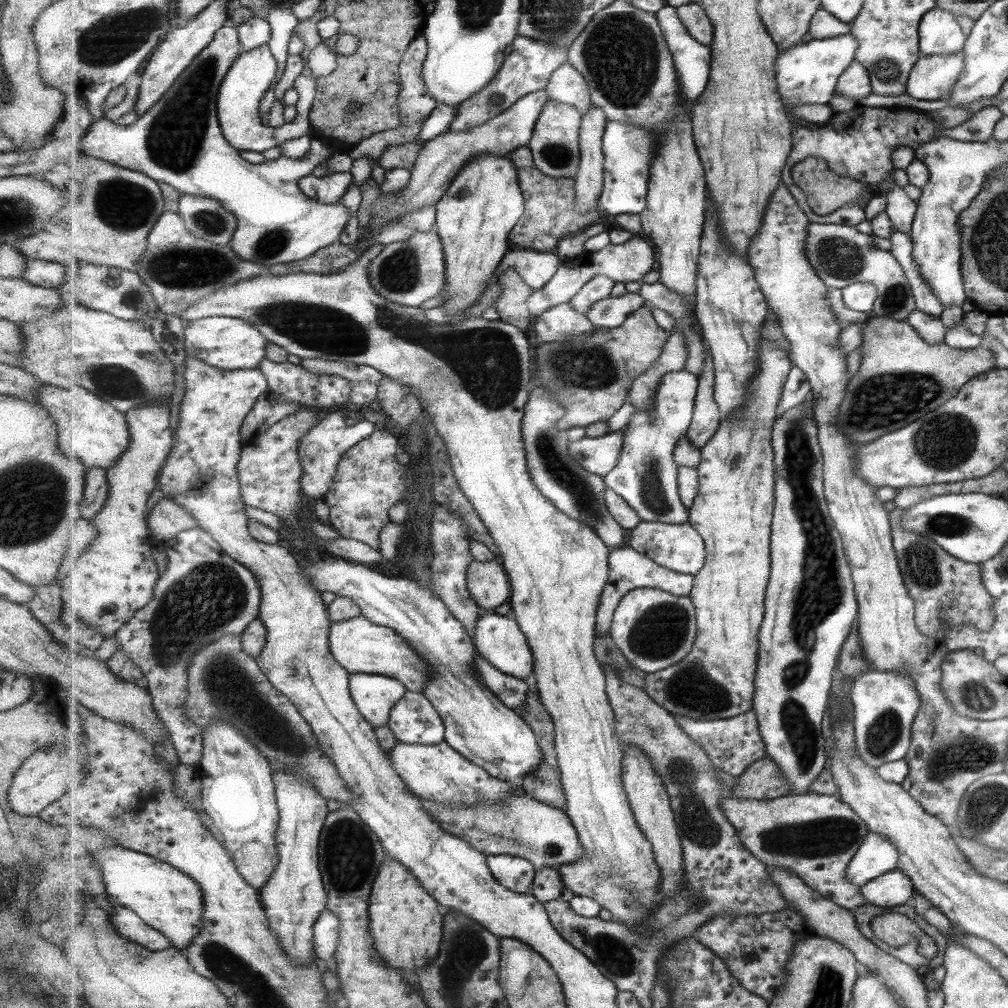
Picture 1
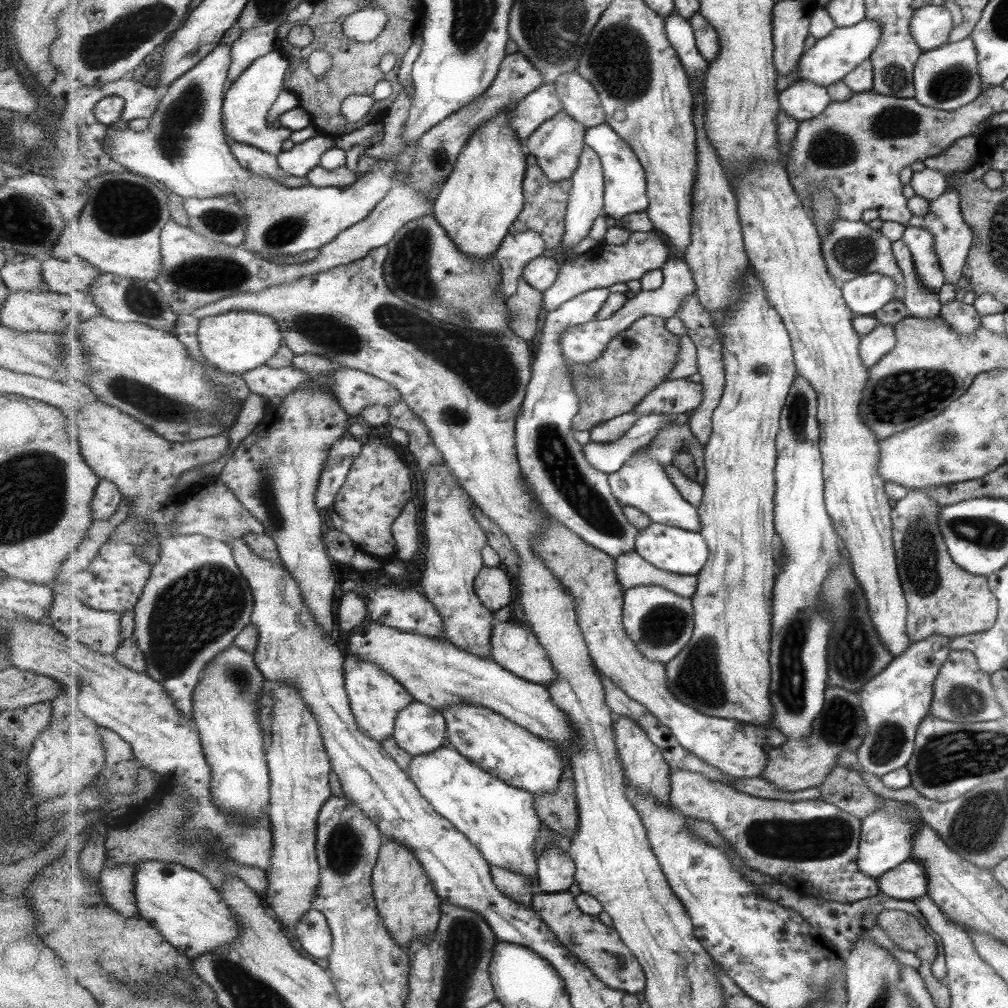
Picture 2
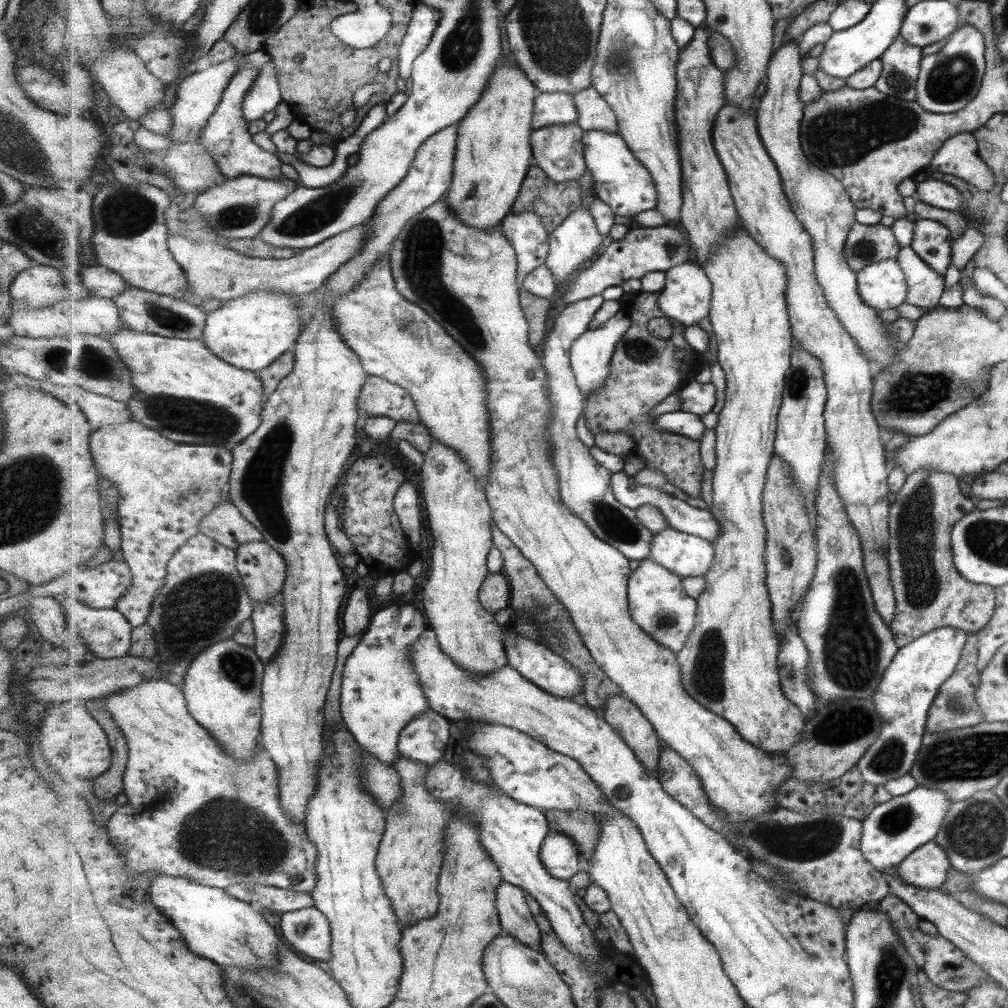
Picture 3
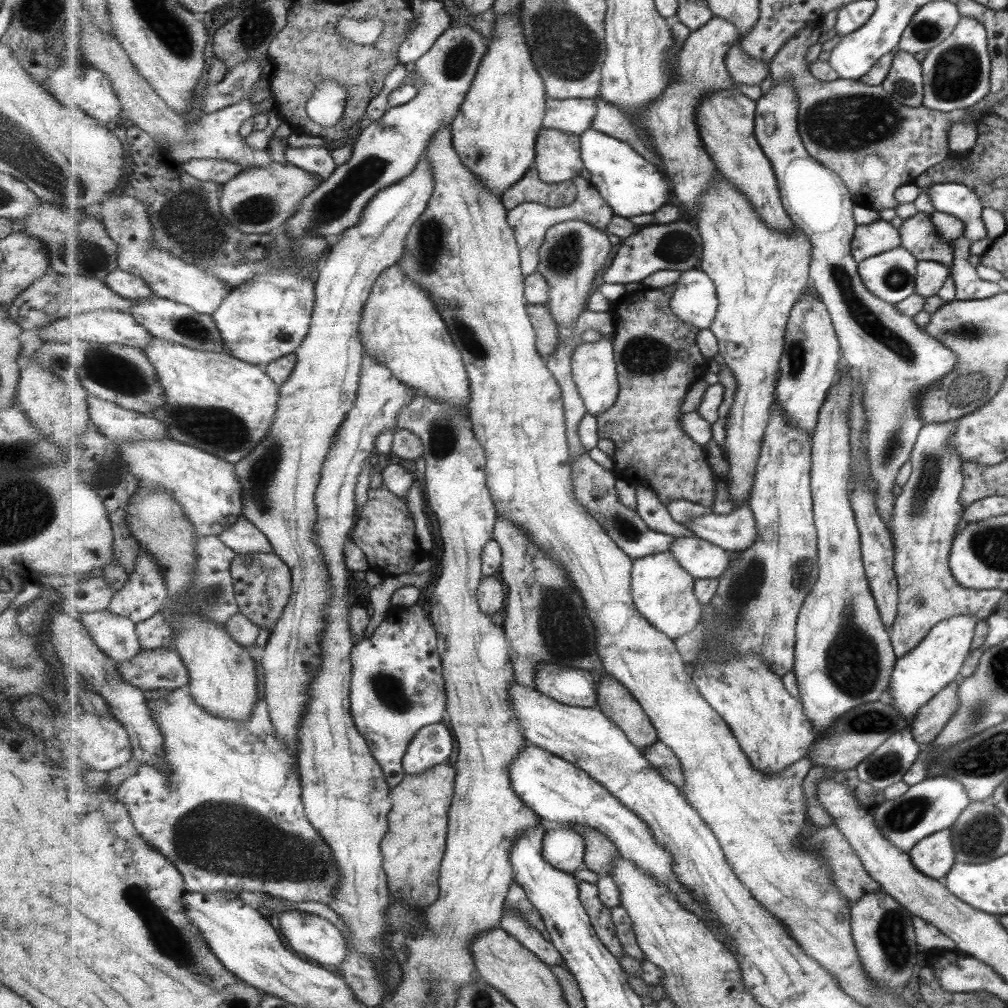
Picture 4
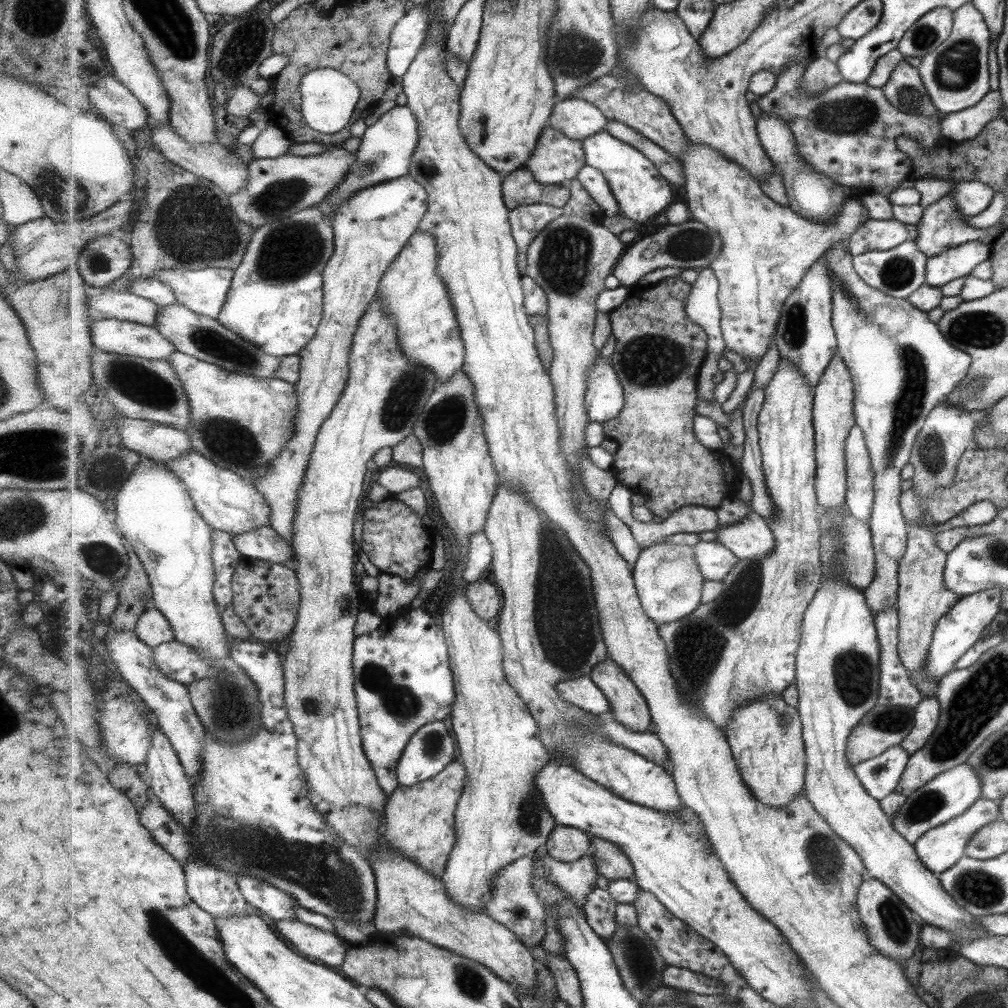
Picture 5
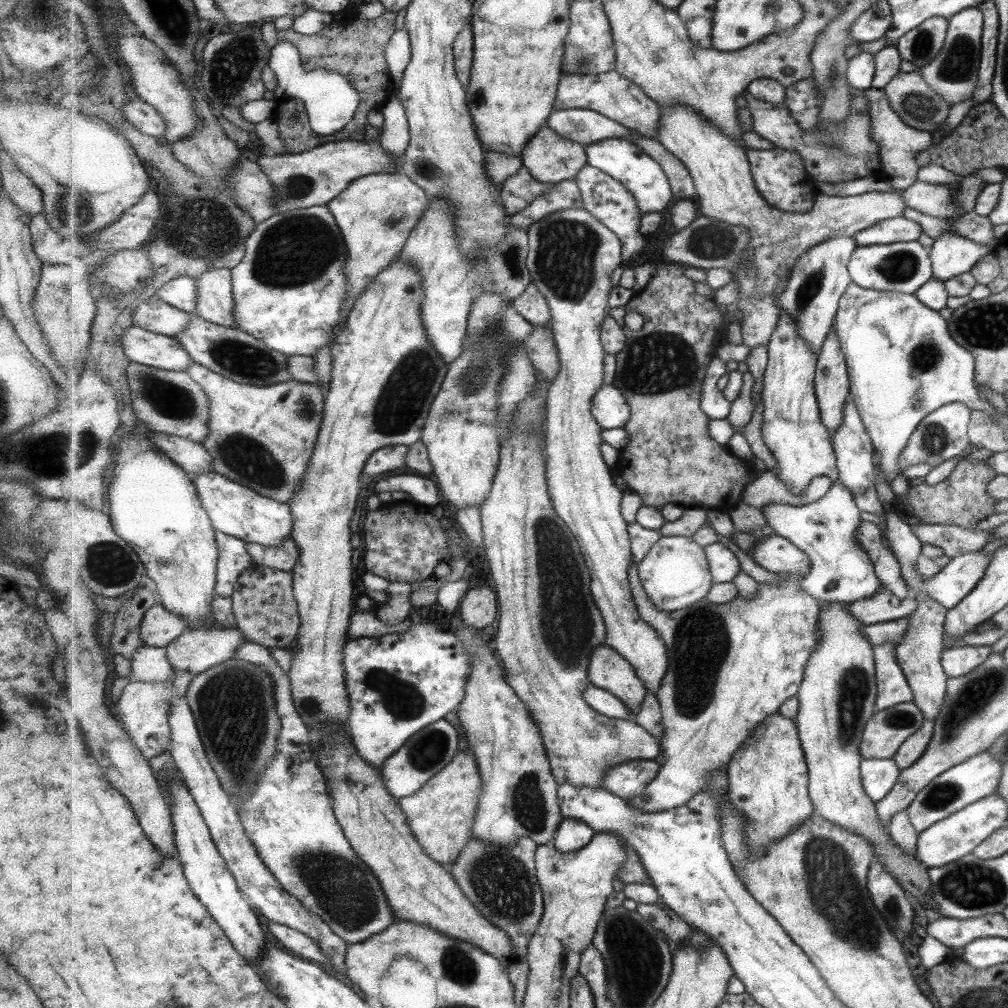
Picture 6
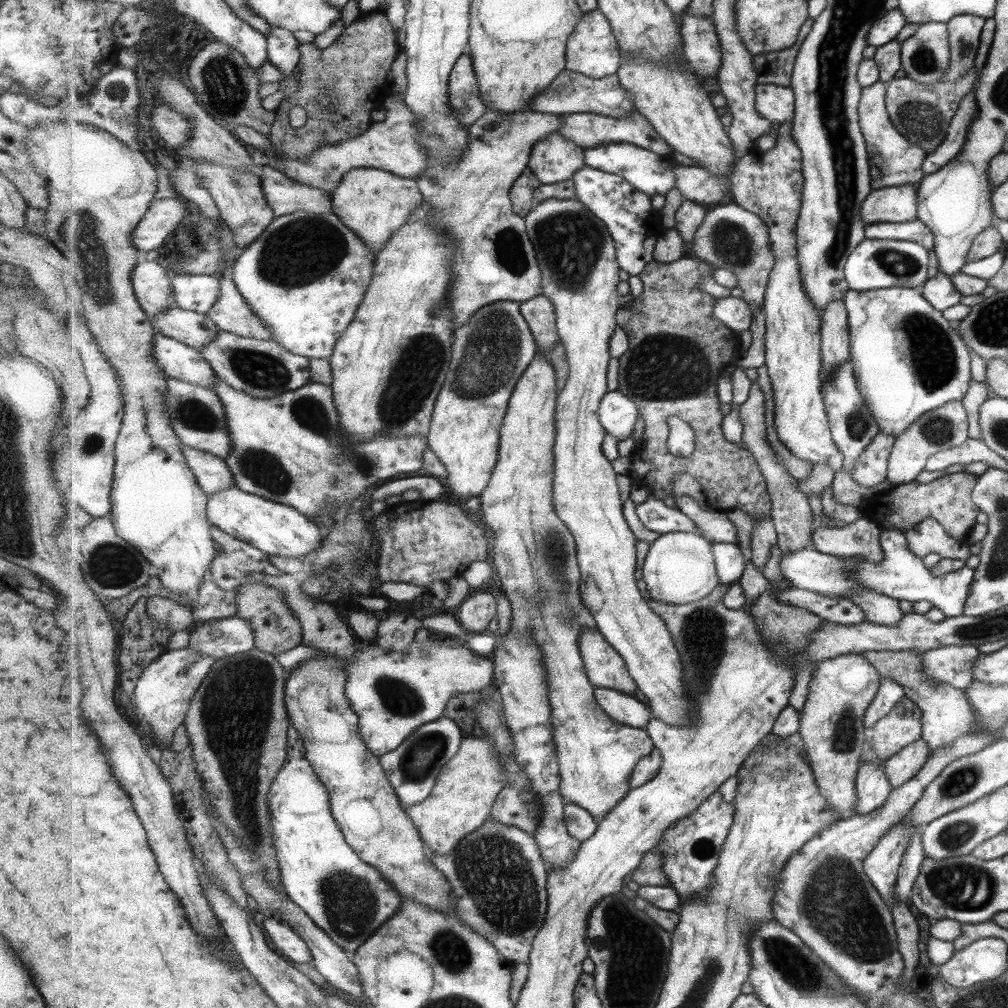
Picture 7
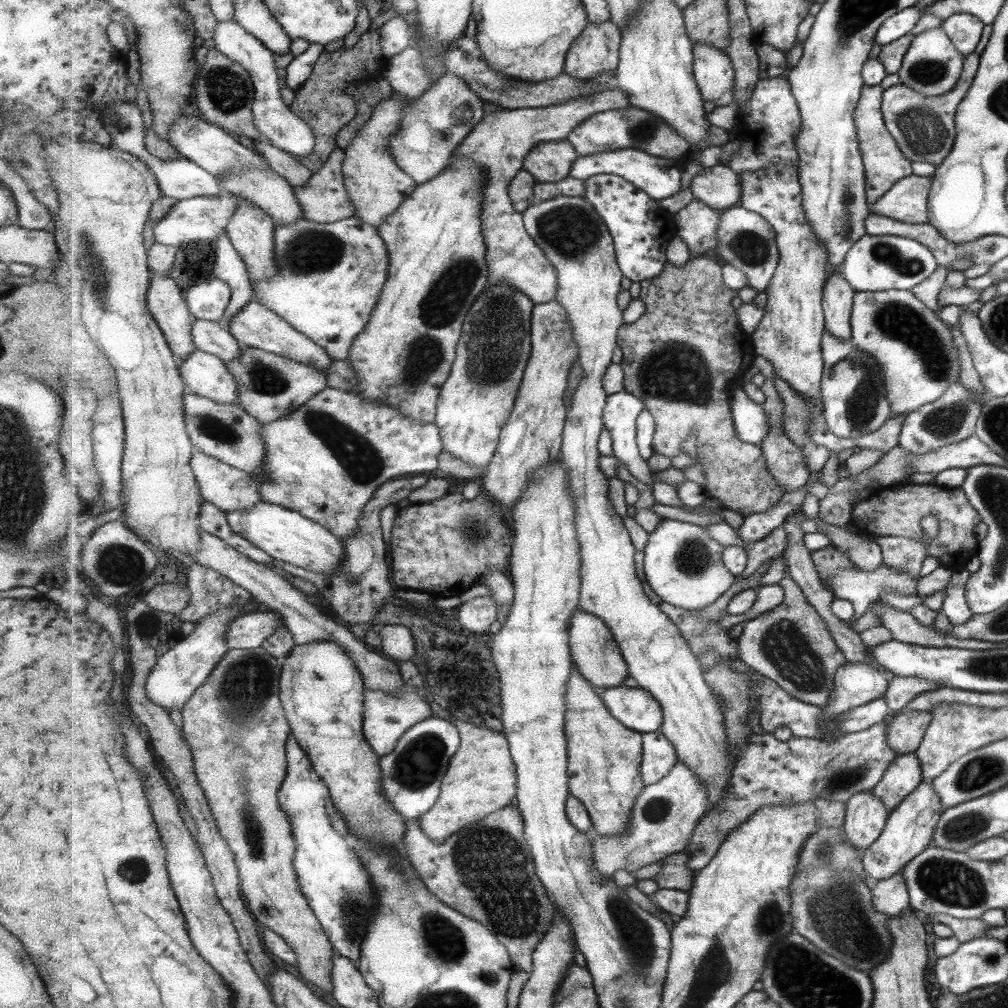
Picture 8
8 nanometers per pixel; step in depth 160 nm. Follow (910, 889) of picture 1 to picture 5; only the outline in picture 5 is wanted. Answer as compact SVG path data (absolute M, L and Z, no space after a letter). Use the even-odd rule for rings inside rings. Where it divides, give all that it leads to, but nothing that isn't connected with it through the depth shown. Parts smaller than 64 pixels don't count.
M981 796L965 813L956 816L956 818L953 818L951 821L943 822L943 825L926 830L926 832L913 843L913 846L918 858L927 867L927 870L938 875L944 870L949 869L959 858L963 857L968 840L970 840L981 827L989 825L989 823L999 818L1000 810L998 803L998 801L992 801L991 799Z

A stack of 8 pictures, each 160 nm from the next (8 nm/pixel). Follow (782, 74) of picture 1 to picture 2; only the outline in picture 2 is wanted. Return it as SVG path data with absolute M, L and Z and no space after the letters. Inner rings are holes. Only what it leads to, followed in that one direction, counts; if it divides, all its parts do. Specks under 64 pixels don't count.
M871 19L863 20L855 26L836 27L829 36L818 39L815 45L804 53L797 67L799 81L815 82L825 88L829 88L829 85L835 82L843 81L855 68L871 58L871 53L879 45L880 36L882 36L882 26Z

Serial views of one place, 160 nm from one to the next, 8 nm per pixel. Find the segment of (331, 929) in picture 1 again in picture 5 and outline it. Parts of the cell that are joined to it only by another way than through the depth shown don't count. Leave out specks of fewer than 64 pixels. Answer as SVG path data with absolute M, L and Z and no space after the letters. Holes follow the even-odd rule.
M299 920L276 921L274 928L287 942L290 941L296 950L299 950L300 954L332 968L341 966L344 963L347 949L351 946L336 933L325 932Z

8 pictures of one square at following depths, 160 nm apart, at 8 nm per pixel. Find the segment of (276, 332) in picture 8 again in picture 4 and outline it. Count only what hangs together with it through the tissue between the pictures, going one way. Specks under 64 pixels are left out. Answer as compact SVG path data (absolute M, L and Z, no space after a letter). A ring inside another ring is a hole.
M125 194L113 196L113 199L101 204L97 213L111 238L118 242L120 268L144 278L159 298L181 302L199 314L215 314L234 288L213 273L208 273L204 267L185 262L162 248L156 248L145 203Z

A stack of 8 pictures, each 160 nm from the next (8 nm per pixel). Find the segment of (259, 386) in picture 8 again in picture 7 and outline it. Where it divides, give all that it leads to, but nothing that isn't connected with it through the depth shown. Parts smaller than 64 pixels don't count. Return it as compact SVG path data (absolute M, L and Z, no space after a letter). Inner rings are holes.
M222 330L213 342L203 346L199 352L211 363L220 380L255 398L275 398L313 382L310 359L285 350L275 340L247 338Z

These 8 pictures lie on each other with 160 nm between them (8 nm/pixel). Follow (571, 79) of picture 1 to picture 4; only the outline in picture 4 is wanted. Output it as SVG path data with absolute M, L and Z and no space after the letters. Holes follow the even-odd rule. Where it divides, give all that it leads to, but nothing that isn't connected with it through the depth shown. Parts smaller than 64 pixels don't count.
M597 98L595 102L597 102L598 116L595 117L591 128L629 143L631 147L639 151L639 154L655 163L658 169L665 174L667 170L664 160L653 149L645 146L645 142L641 140L636 126L627 118L626 114L619 107L607 103L602 98Z

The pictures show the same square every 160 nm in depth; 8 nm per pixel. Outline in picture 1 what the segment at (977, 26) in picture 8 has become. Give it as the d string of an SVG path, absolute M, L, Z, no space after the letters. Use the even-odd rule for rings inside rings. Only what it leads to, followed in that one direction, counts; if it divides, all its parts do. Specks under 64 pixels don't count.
M964 52L921 55L907 78L905 94L920 101L944 101L963 71Z

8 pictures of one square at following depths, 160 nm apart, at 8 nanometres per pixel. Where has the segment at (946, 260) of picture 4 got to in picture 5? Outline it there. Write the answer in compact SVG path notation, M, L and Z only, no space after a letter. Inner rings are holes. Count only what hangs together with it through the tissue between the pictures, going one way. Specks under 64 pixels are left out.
M949 193L943 198L939 198L937 202L929 204L923 212L922 218L917 223L917 237L915 237L916 245L918 249L922 251L926 258L929 256L938 255L945 249L959 246L964 242L977 241L985 235L997 235L1001 233L1003 224L997 222L995 226L991 228L975 228L971 226L967 221L964 221L964 216L959 212L959 208L953 204L953 196L949 196Z

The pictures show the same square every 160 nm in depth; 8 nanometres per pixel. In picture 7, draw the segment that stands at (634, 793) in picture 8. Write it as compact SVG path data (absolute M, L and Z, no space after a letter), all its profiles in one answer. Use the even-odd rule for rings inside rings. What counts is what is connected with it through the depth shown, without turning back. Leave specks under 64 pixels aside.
M544 294L527 302L522 303L522 313L524 314L526 321L530 324L532 333L537 340L538 344L538 356L531 363L531 366L523 373L518 385L515 387L513 396L510 400L510 409L506 414L503 428L501 429L500 436L500 453L499 460L493 471L492 477L488 482L487 488L480 494L482 502L482 513L484 524L491 530L493 534L493 551L491 556L493 557L494 569L501 582L501 589L507 593L507 596L513 603L513 629L509 634L503 636L505 639L512 639L513 637L533 637L538 645L544 650L546 658L547 684L549 684L549 694L551 699L551 706L554 710L552 719L554 720L554 737L556 745L558 746L558 757L560 767L562 768L562 793L568 802L582 806L585 810L588 810L597 820L601 821L630 793L632 789L631 781L634 776L634 770L638 768L639 761L643 757L650 755L653 749L656 747L654 740L650 737L647 729L627 726L625 723L617 722L614 718L611 718L610 714L598 703L595 695L596 687L590 682L590 676L587 675L586 666L584 665L584 658L582 657L582 650L579 646L580 636L585 633L584 630L587 627L597 627L594 615L591 614L589 609L583 605L582 601L582 572L580 565L578 564L578 544L574 534L569 530L569 527L563 522L563 519L557 514L557 510L554 505L554 478L556 471L556 456L555 445L558 438L558 418L556 413L558 412L558 398L560 392L558 391L558 374L555 370L554 362L550 359L549 355L544 355L546 352L553 351L553 347L557 343L561 342L561 337L558 331L558 314L555 310L554 302L547 298Z

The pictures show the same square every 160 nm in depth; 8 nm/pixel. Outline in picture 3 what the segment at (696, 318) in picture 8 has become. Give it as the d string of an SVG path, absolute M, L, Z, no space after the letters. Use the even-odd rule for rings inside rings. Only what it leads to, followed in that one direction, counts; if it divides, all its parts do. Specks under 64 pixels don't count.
M641 290L635 294L634 301L627 307L631 318L630 329L617 346L610 380L604 388L587 396L583 415L587 417L591 432L596 435L628 432L636 441L634 454L638 459L644 459L647 468L663 472L673 486L684 490L691 498L701 498L706 469L701 441L656 429L656 418L652 415L652 410L689 383L701 372L706 362L702 362L700 353L687 342L686 326L677 319L667 317L673 326L673 333L668 339L656 338L655 334L651 334L651 318L665 316L662 306L659 306L659 299L660 293ZM679 349L685 352L683 359L675 359L675 352Z

